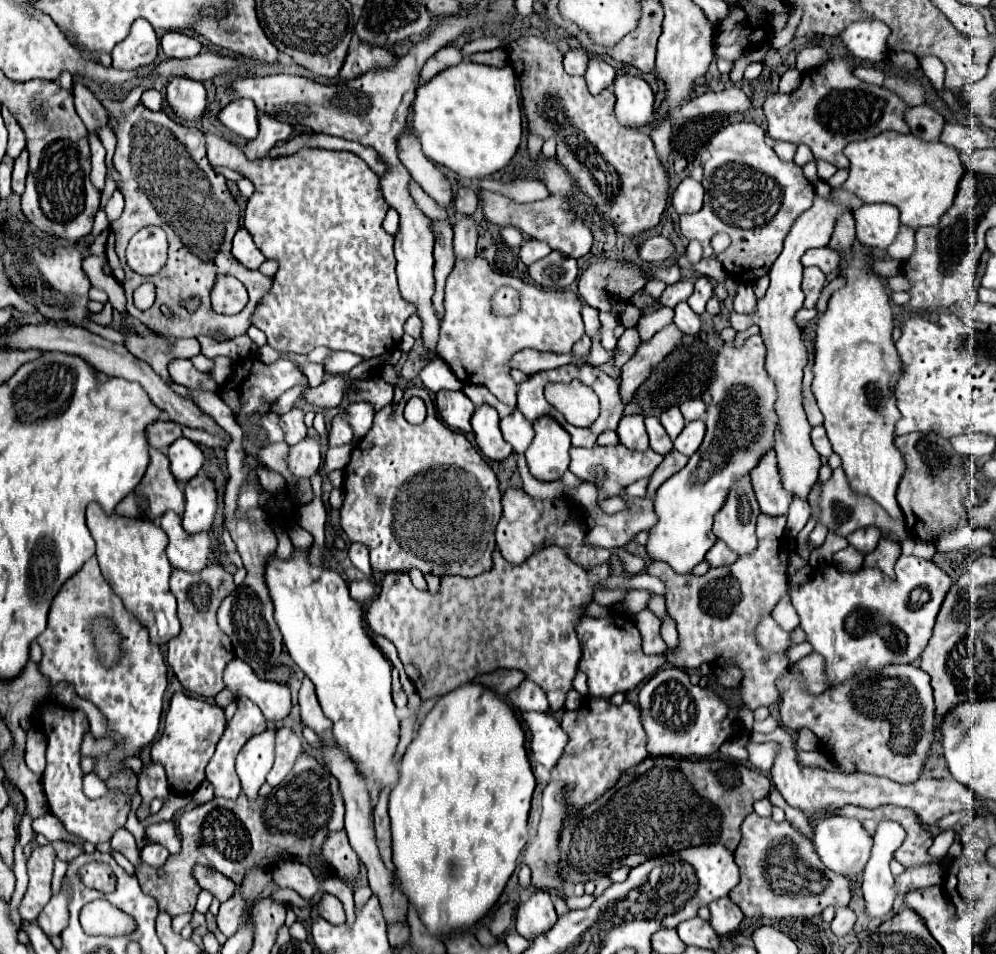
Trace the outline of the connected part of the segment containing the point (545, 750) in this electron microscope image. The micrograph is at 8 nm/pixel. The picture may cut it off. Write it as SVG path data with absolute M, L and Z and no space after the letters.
M524 712L522 718L532 734L530 750L534 754L534 760L548 770L554 768L558 758L564 754L568 734L562 730L560 722L550 712Z

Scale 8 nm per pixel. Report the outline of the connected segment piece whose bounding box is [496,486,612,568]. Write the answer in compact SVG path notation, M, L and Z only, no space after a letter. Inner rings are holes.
M512 486L502 494L502 518L496 526L496 546L502 552L502 556L512 564L522 564L532 552L538 550L538 546L542 548L546 544L562 546L568 552L568 556L574 562L584 564L584 568L604 564L612 552L606 548L588 546L582 524L584 524L582 508L578 506L578 514L572 516L572 504L568 506L568 498L560 498L558 504L552 500L540 502L540 500L528 496L522 488ZM568 518L570 518L570 522L568 522Z

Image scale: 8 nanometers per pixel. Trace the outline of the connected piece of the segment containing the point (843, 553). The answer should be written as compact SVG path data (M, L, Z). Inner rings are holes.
M844 548L834 554L834 566L840 568L842 572L856 572L862 568L864 556L860 552L854 552L854 548Z

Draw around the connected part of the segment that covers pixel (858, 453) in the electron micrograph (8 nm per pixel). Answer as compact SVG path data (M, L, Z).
M860 240L852 242L848 260L842 268L842 276L846 284L840 290L832 292L826 312L816 322L816 342L814 342L816 364L814 364L812 392L818 400L820 412L824 414L824 428L828 432L832 450L842 458L842 468L846 472L850 488L856 494L872 498L888 512L890 518L898 520L903 513L896 502L896 490L904 474L904 458L898 446L894 444L896 438L894 428L896 428L896 420L900 418L900 412L896 408L894 386L898 384L904 366L898 356L896 344L892 340L894 316L892 316L890 296L886 294L886 286L882 278L872 272L868 252L860 244Z

